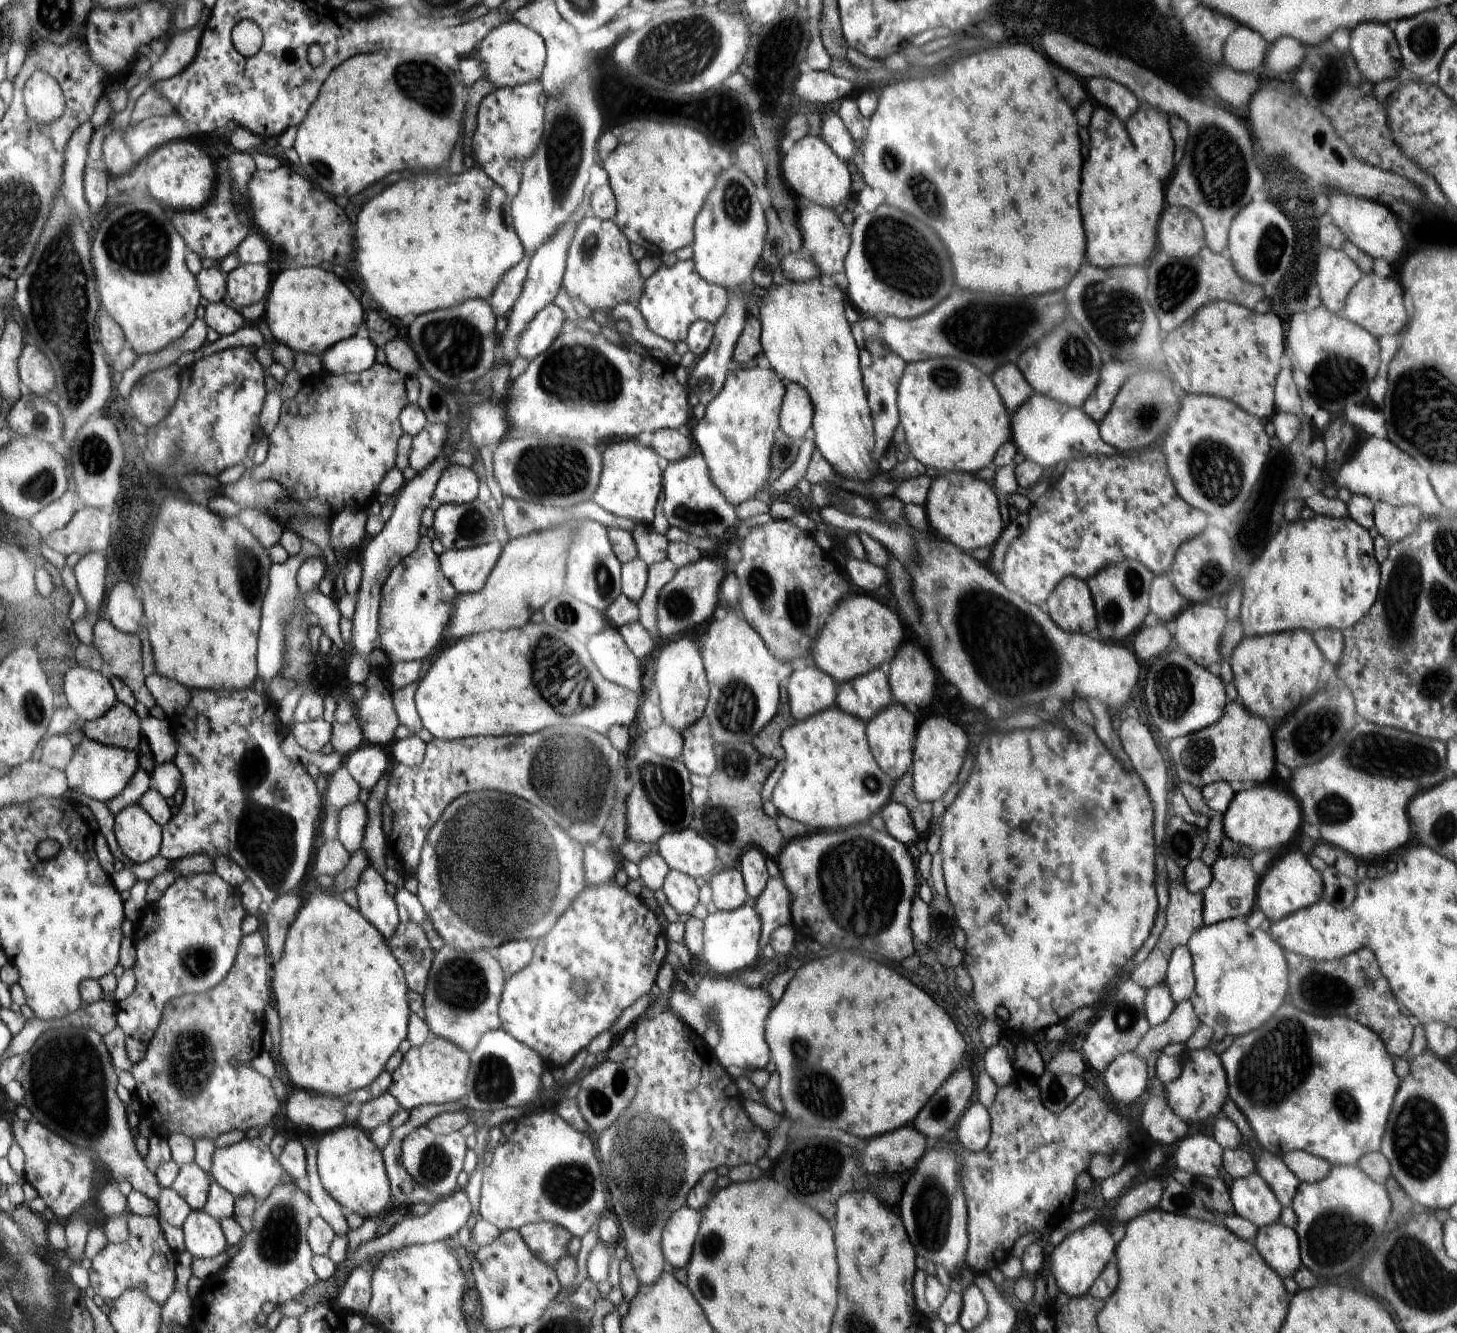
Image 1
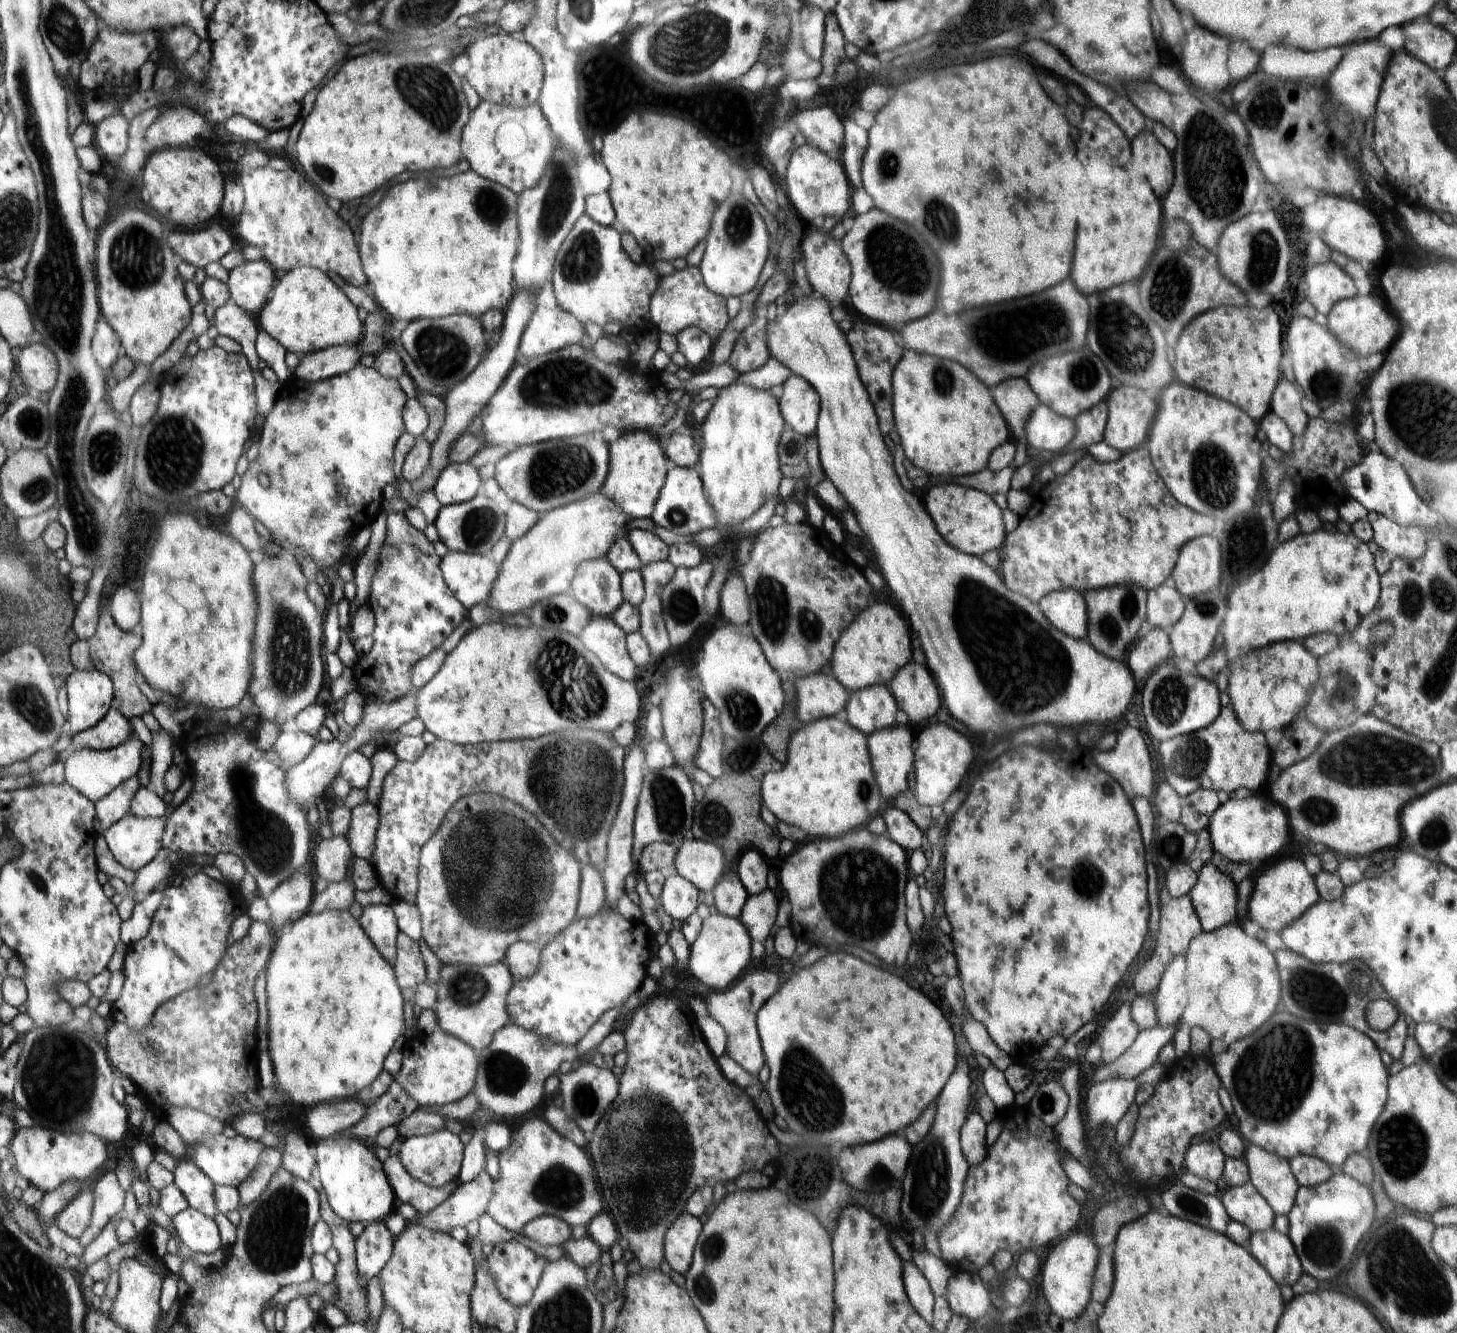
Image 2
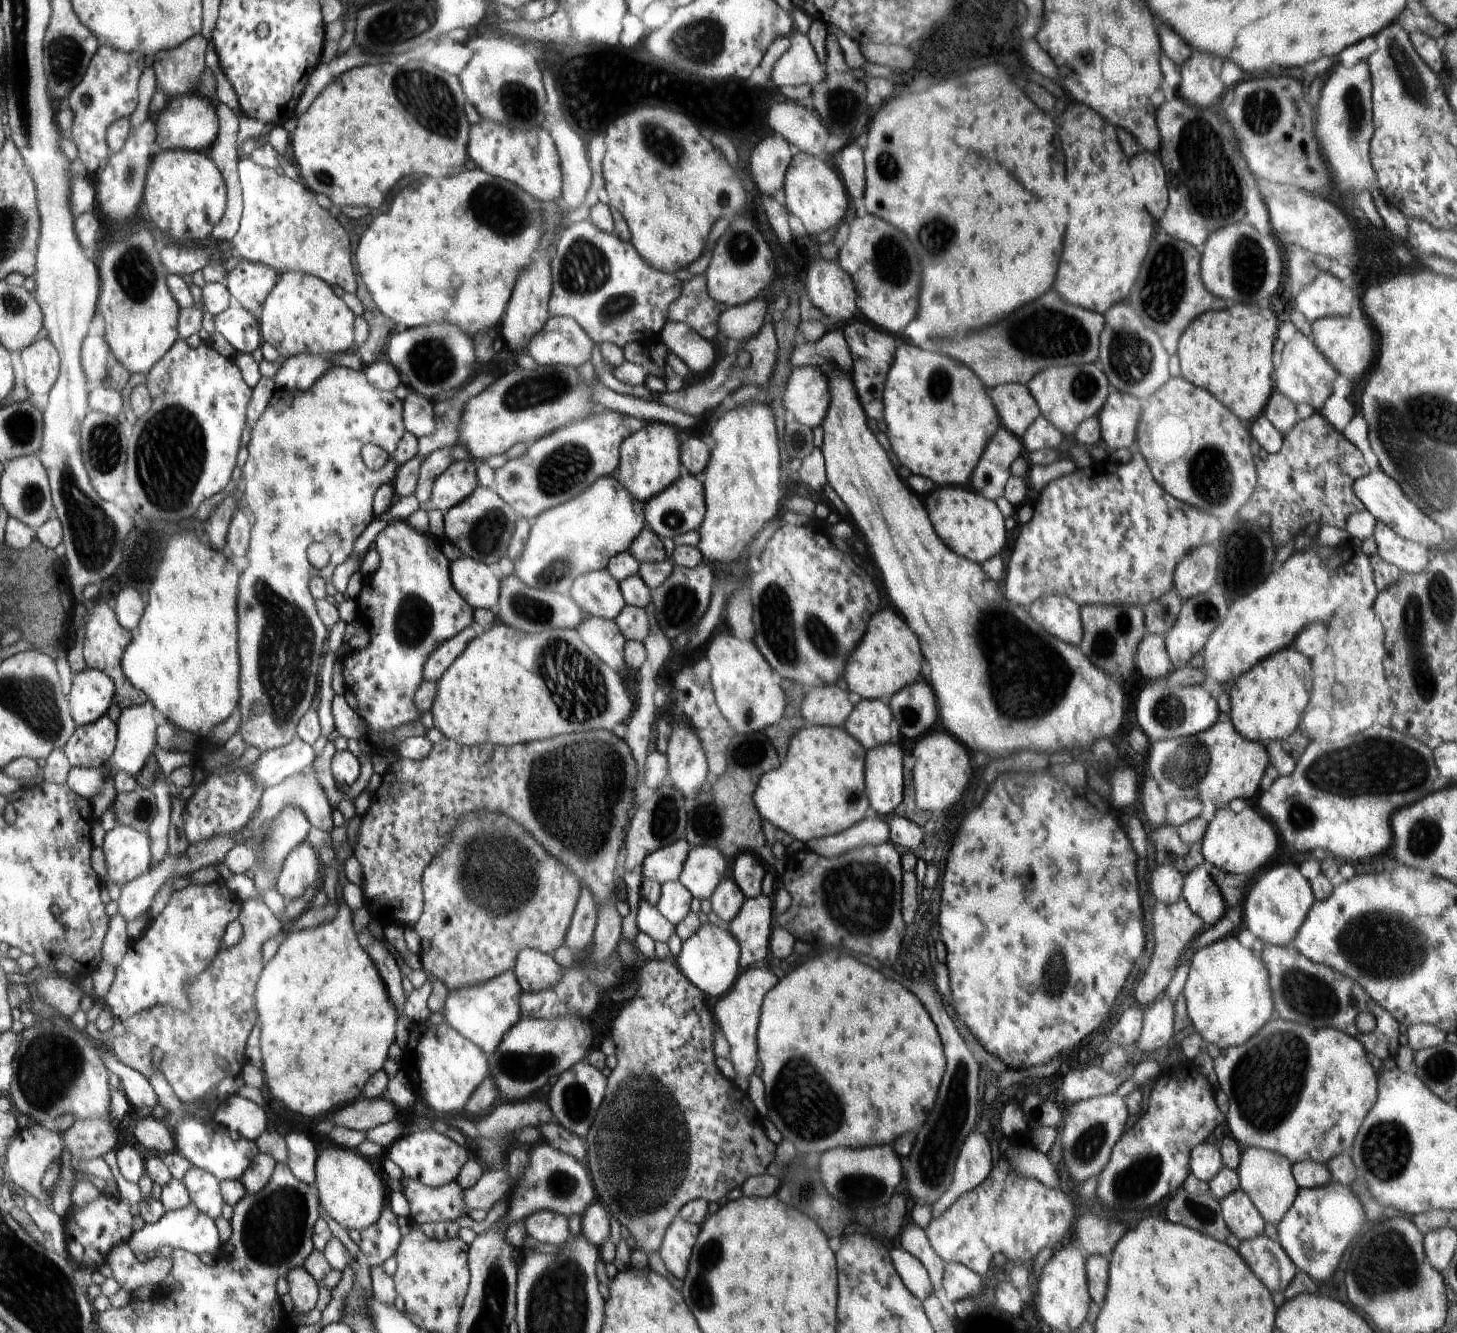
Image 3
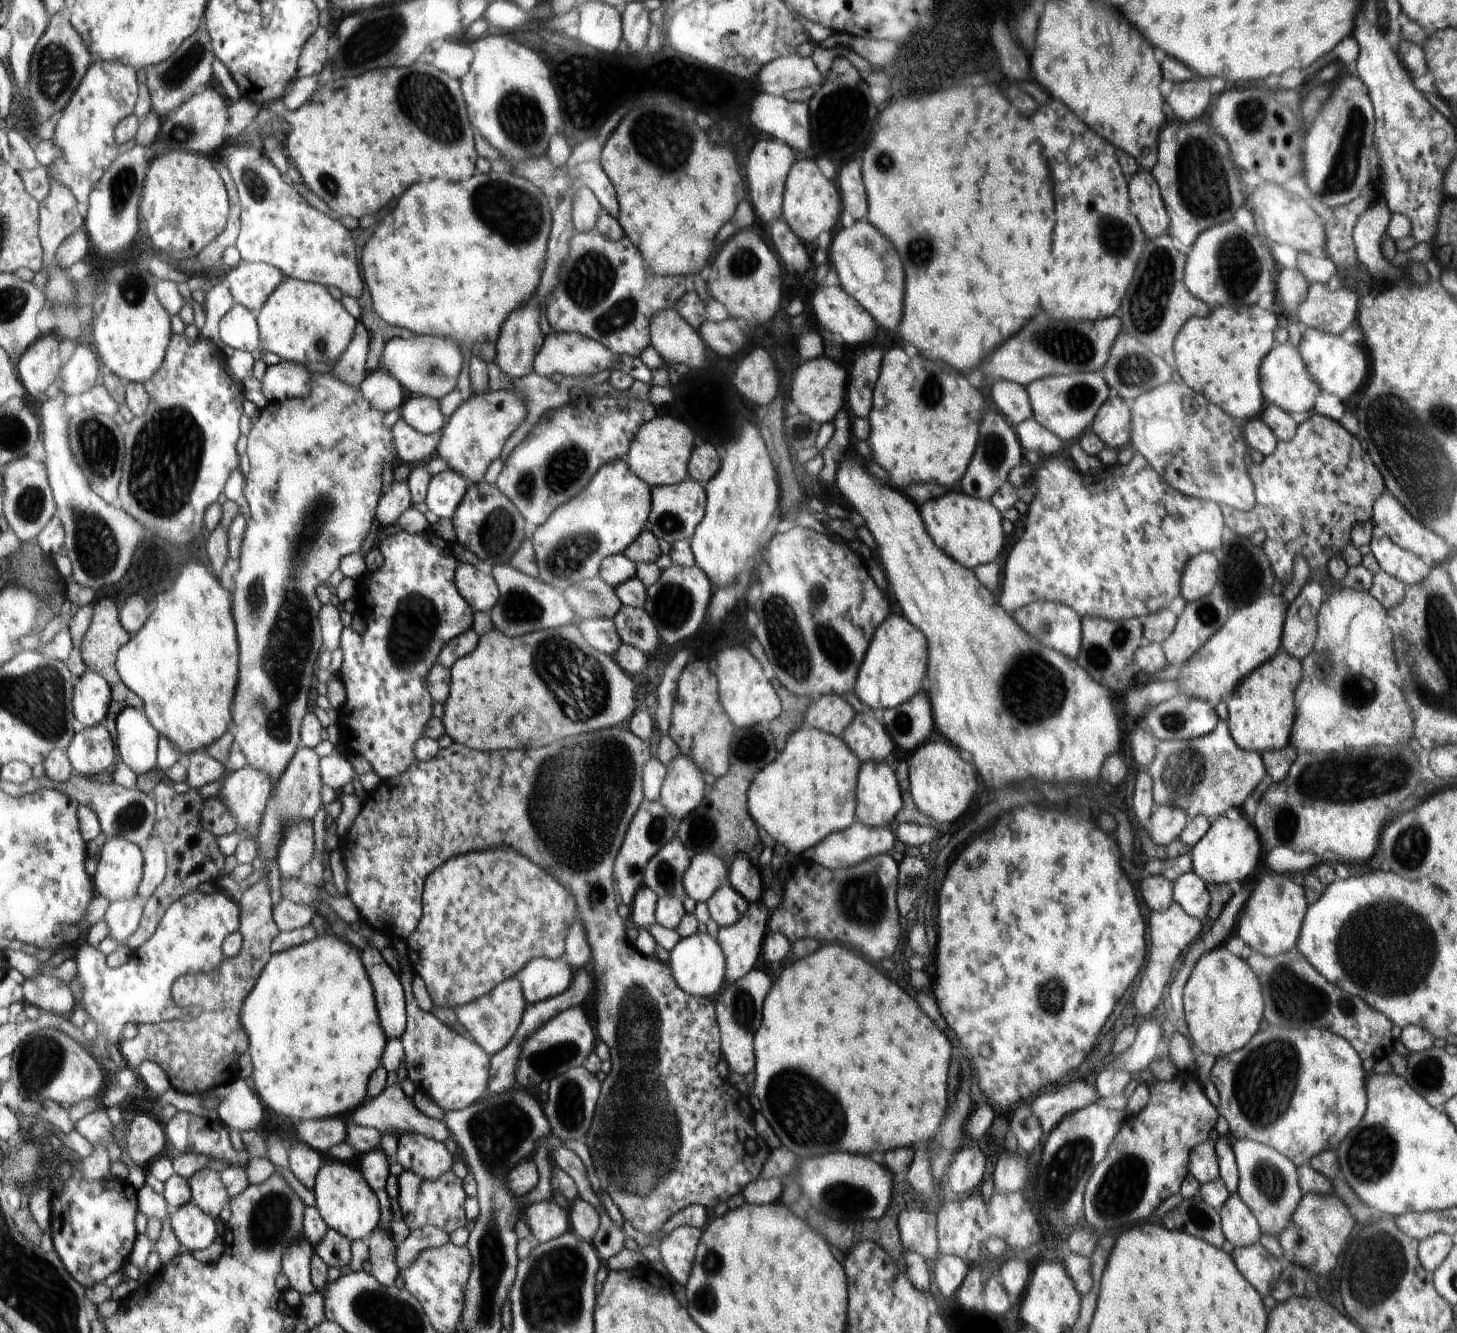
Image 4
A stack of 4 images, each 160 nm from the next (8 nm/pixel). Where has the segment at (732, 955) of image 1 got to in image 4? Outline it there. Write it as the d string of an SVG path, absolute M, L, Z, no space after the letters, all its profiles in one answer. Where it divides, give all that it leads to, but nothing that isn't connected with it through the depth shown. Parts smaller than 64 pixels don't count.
M696 932L692 936L681 938L669 952L667 963L684 992L714 999L726 986L726 954L718 940L712 939L709 934Z

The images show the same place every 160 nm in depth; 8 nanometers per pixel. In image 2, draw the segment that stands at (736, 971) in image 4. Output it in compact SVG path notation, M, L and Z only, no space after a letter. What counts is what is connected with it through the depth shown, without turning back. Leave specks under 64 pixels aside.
M771 889L763 890L757 895L749 895L740 920L748 928L752 940L751 958L764 957L764 942L770 936L770 930L776 920L776 894Z

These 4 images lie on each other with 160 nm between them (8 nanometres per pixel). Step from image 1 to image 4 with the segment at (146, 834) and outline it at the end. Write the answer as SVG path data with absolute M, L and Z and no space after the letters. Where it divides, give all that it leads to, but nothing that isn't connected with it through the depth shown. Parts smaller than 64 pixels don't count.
M112 837L104 845L98 859L98 871L94 876L99 892L110 903L134 900L139 895L139 888L145 877L145 852L139 844L124 837Z

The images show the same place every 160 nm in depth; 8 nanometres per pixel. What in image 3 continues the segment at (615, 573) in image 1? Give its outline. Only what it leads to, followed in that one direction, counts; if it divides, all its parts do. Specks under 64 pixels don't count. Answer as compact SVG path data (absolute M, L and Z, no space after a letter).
M606 569L579 576L569 595L576 600L586 616L608 620L615 620L627 605L620 583Z

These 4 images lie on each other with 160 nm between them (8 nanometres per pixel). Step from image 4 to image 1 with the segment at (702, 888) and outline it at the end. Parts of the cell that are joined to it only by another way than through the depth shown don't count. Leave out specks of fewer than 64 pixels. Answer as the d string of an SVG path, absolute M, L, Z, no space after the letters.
M693 829L668 833L656 842L656 848L670 869L686 873L693 879L706 878L716 868L719 857L716 849Z

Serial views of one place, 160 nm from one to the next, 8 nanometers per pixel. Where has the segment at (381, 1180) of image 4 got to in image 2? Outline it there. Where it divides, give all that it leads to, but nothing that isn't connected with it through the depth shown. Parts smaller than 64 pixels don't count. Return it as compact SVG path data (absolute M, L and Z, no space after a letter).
M385 1221L364 1225L362 1234L355 1240L355 1253L359 1279L365 1286L390 1260L396 1236L390 1233Z

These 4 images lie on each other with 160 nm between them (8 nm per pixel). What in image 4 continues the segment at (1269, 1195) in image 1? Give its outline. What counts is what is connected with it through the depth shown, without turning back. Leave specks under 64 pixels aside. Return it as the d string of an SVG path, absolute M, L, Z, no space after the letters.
M1237 1193L1228 1197L1219 1215L1225 1240L1232 1246L1247 1247L1259 1242L1262 1232L1258 1221Z

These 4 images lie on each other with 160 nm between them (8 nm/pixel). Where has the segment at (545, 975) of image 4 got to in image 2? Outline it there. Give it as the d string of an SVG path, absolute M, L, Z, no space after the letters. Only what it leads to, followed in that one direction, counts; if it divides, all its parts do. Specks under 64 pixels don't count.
M520 941L516 948L510 948L505 960L508 968L511 968L512 976L517 981L529 979L539 969L541 948L531 942Z

